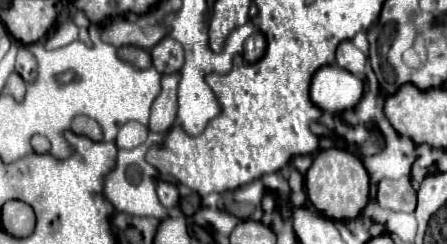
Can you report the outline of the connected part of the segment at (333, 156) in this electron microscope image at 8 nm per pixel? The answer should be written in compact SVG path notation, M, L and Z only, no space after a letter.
M331 147L315 155L305 175L305 189L311 205L329 219L353 219L369 201L369 175L359 157L347 149Z

